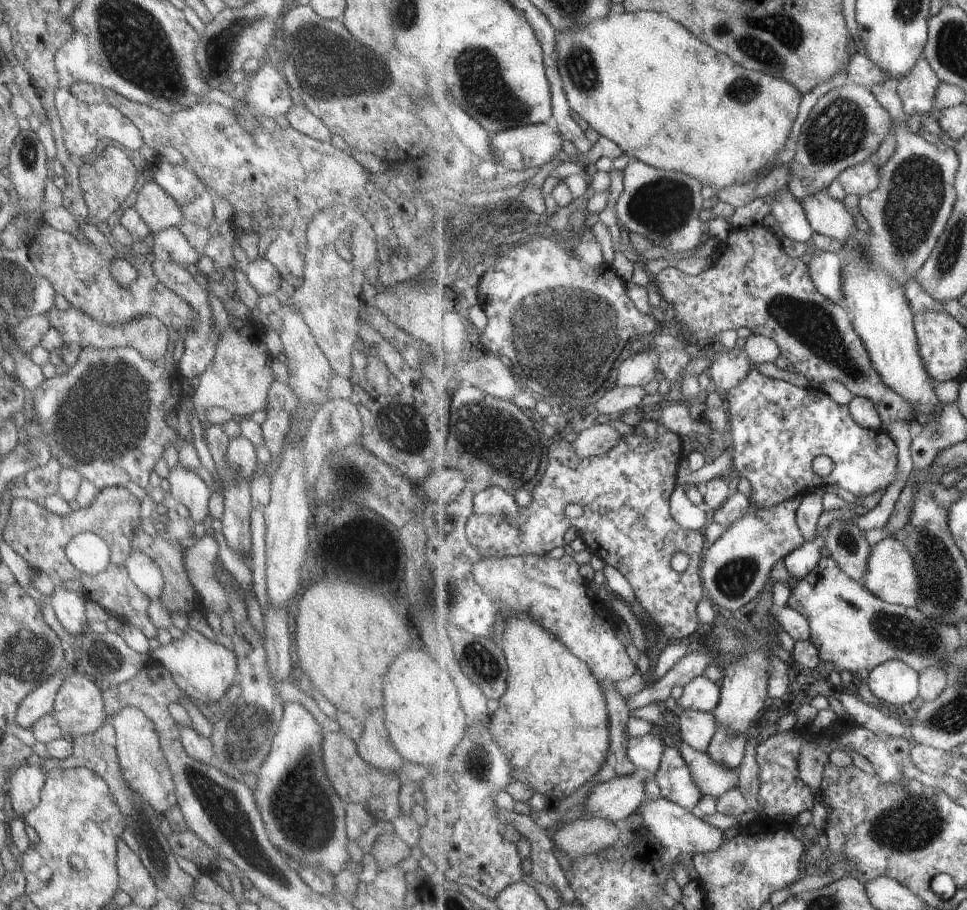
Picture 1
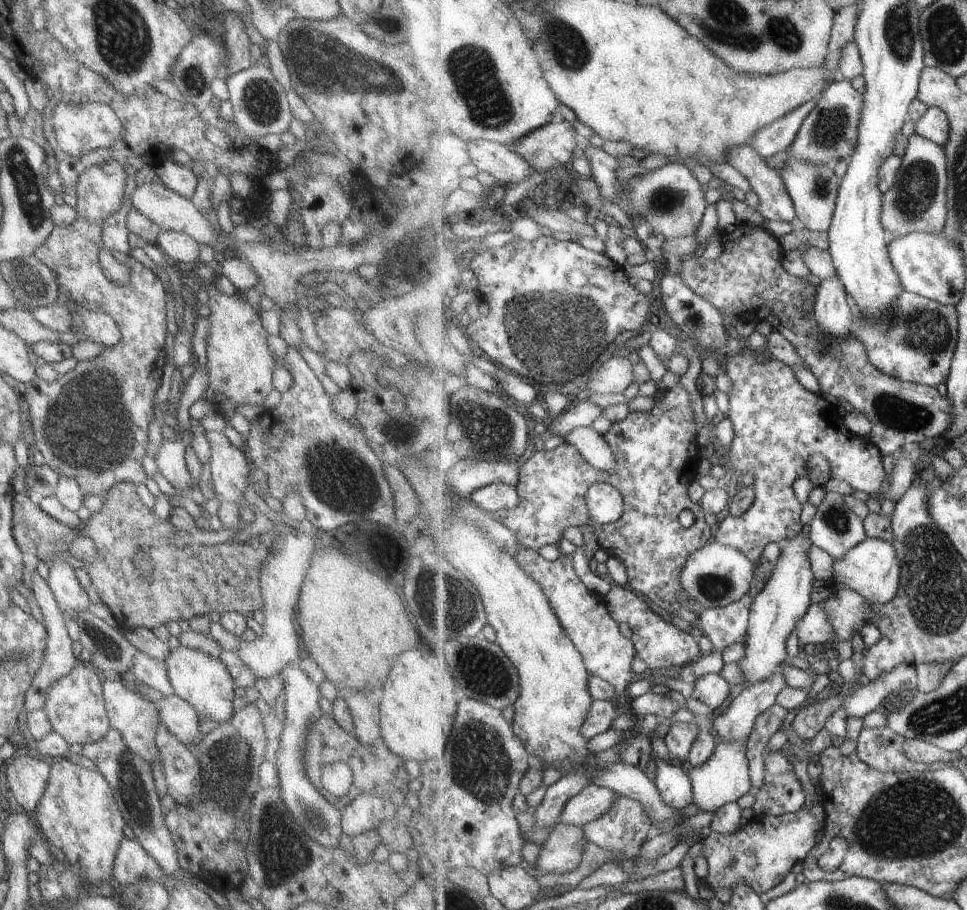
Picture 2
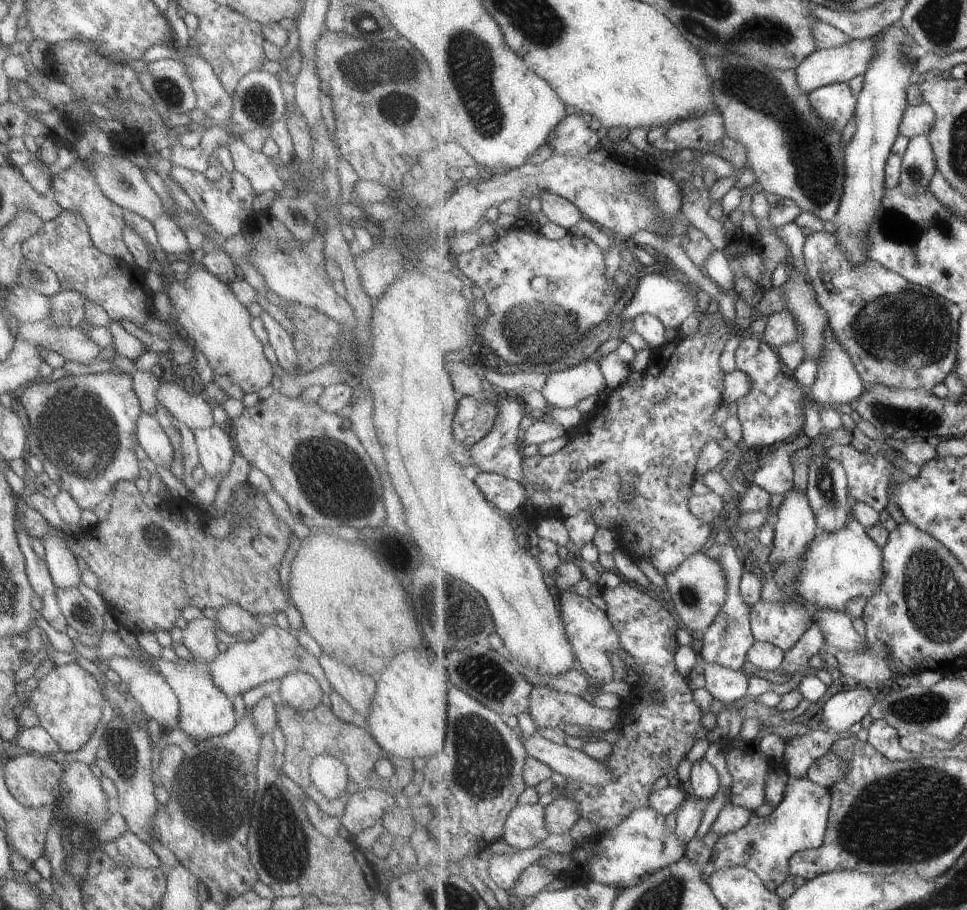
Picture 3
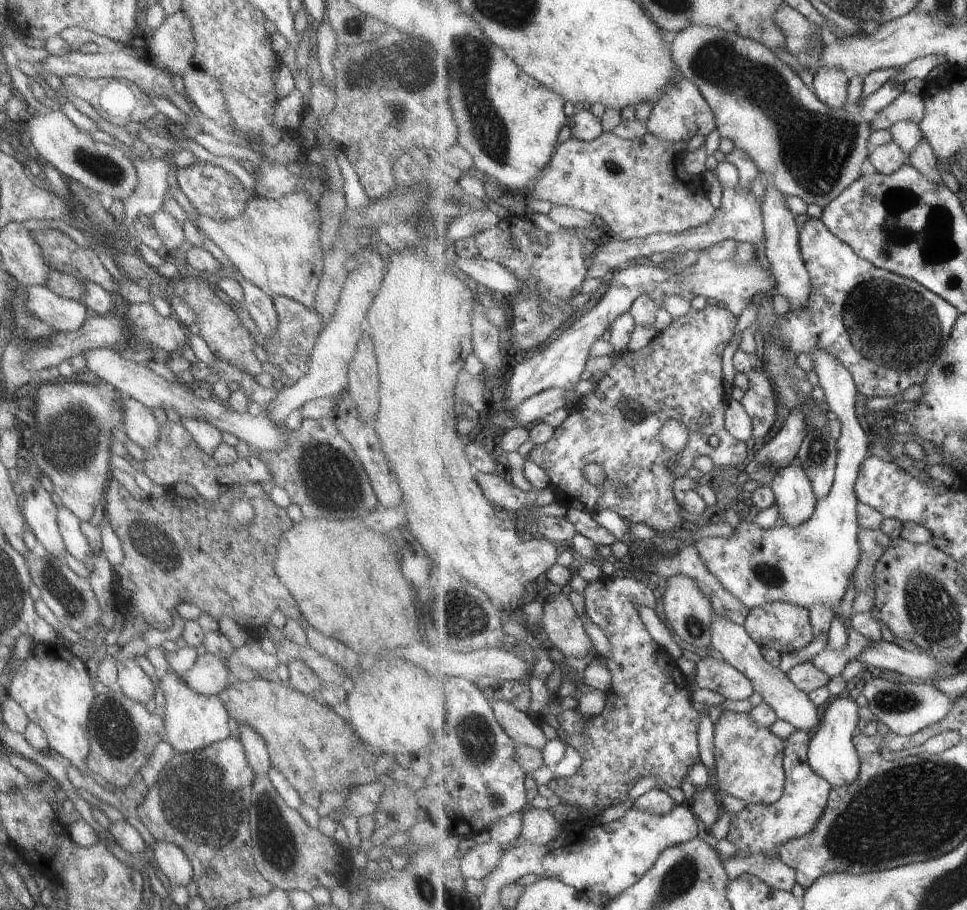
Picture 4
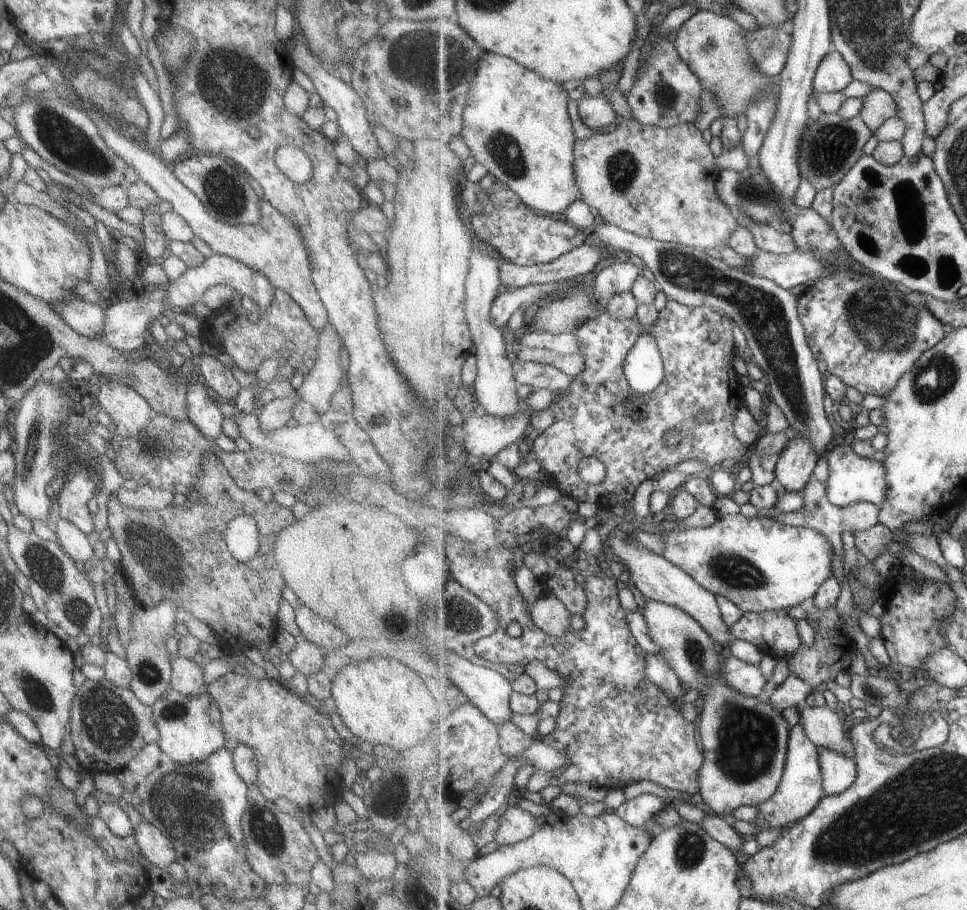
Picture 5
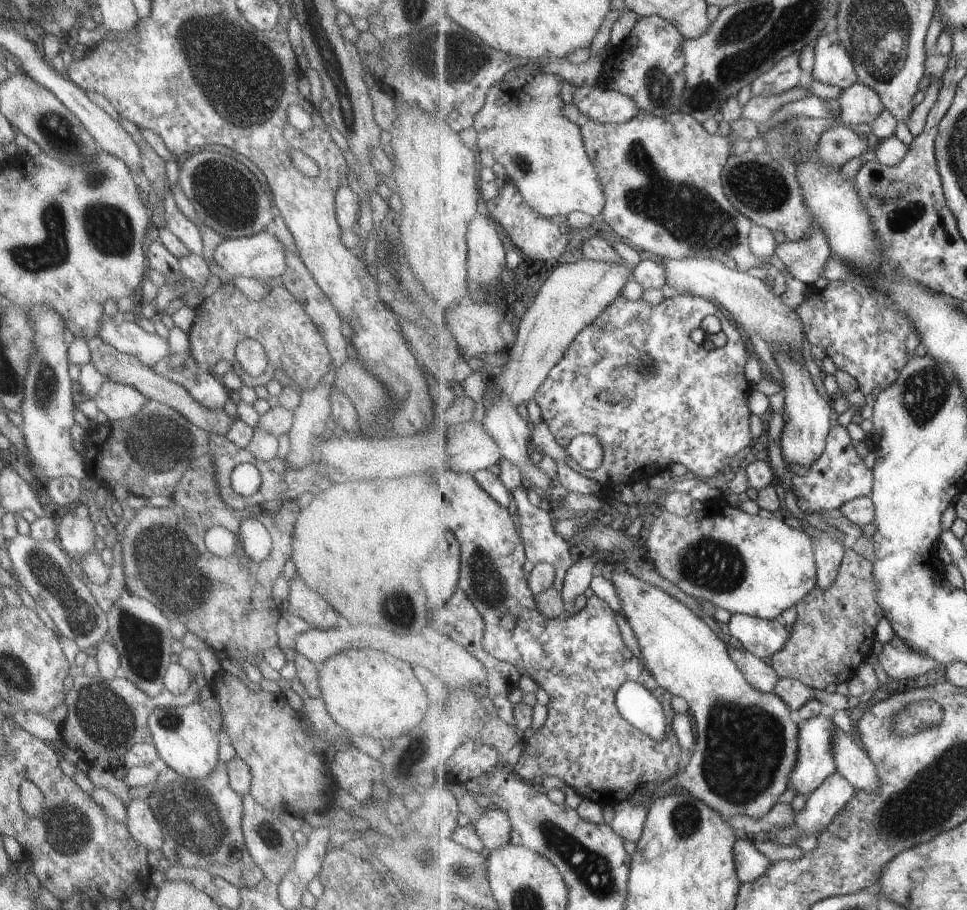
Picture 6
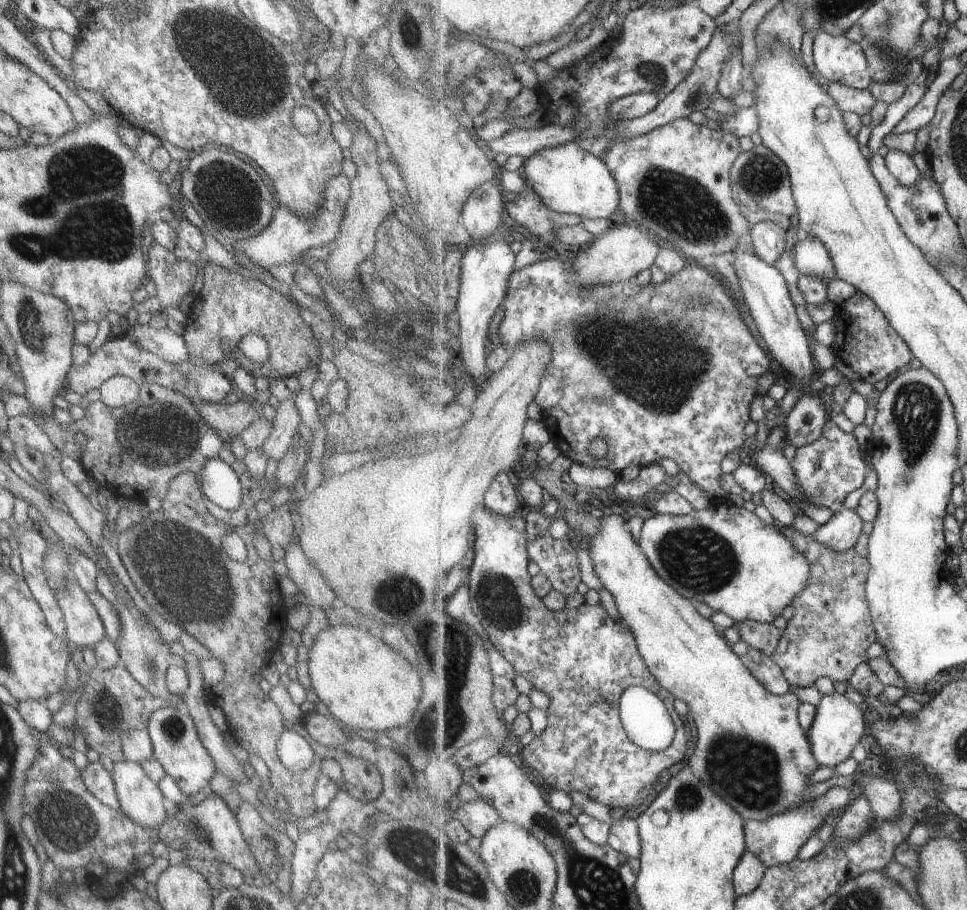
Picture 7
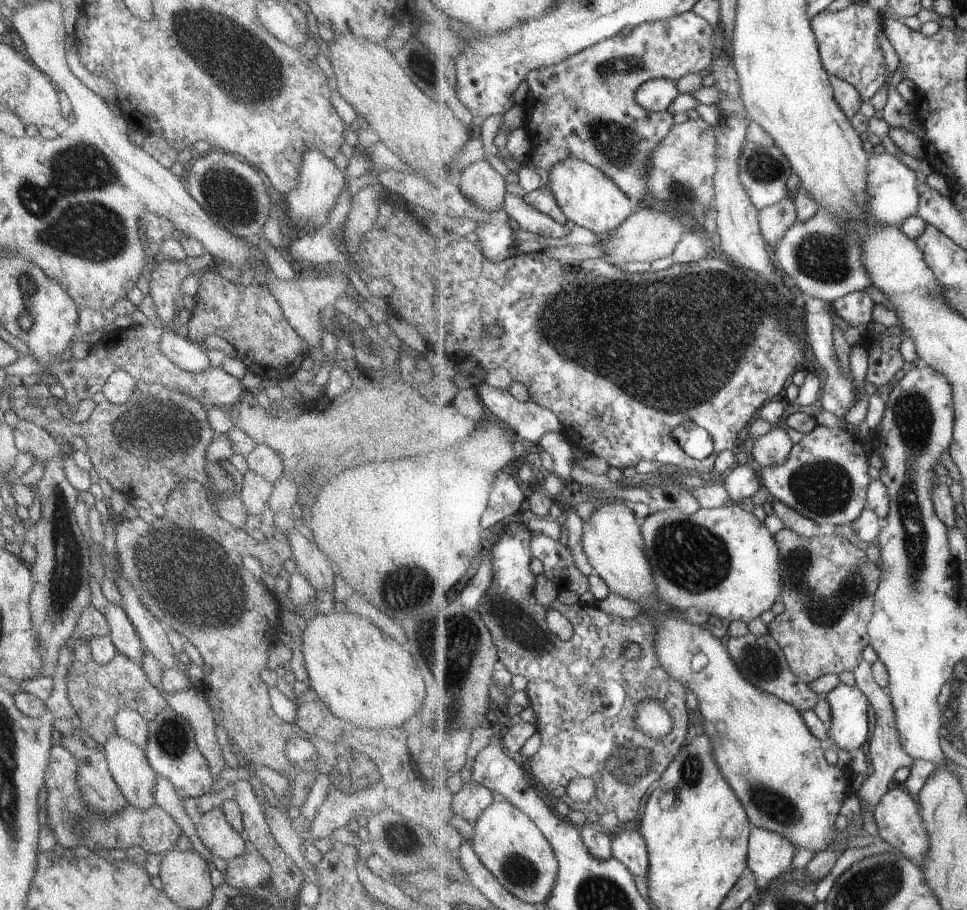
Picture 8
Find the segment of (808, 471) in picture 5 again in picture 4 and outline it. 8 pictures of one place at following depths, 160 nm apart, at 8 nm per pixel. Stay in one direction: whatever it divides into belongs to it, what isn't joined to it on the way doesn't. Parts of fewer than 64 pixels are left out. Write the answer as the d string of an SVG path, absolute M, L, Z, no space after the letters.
M795 462L782 468L770 487L774 492L782 524L799 526L816 513L819 500L815 496L813 483L803 467Z

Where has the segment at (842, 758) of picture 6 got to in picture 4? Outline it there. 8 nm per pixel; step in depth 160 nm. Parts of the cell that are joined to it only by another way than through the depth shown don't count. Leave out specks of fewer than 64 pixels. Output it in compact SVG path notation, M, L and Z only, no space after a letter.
M714 612L710 650L737 667L737 670L740 670L753 683L754 690L763 695L764 702L775 710L779 719L788 721L795 729L807 732L813 730L821 722L822 716L819 714L819 708L811 697L795 686L787 672L783 672L781 668L771 664L764 657L762 646L751 638L744 626L733 623L731 619Z

